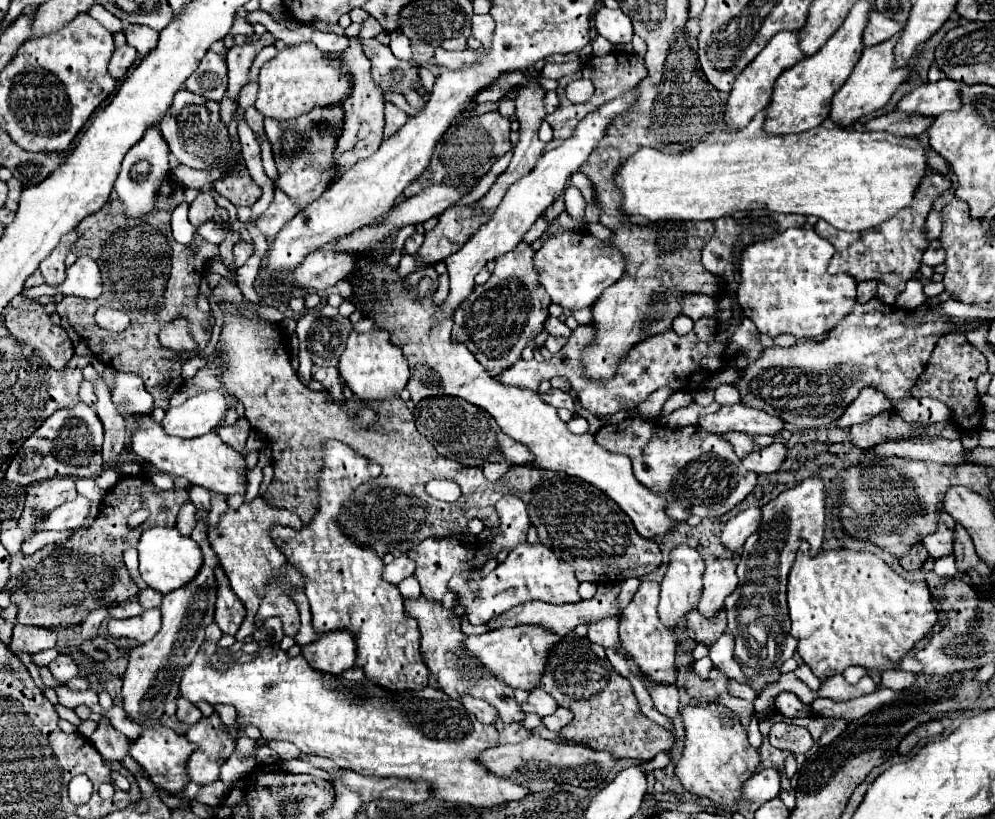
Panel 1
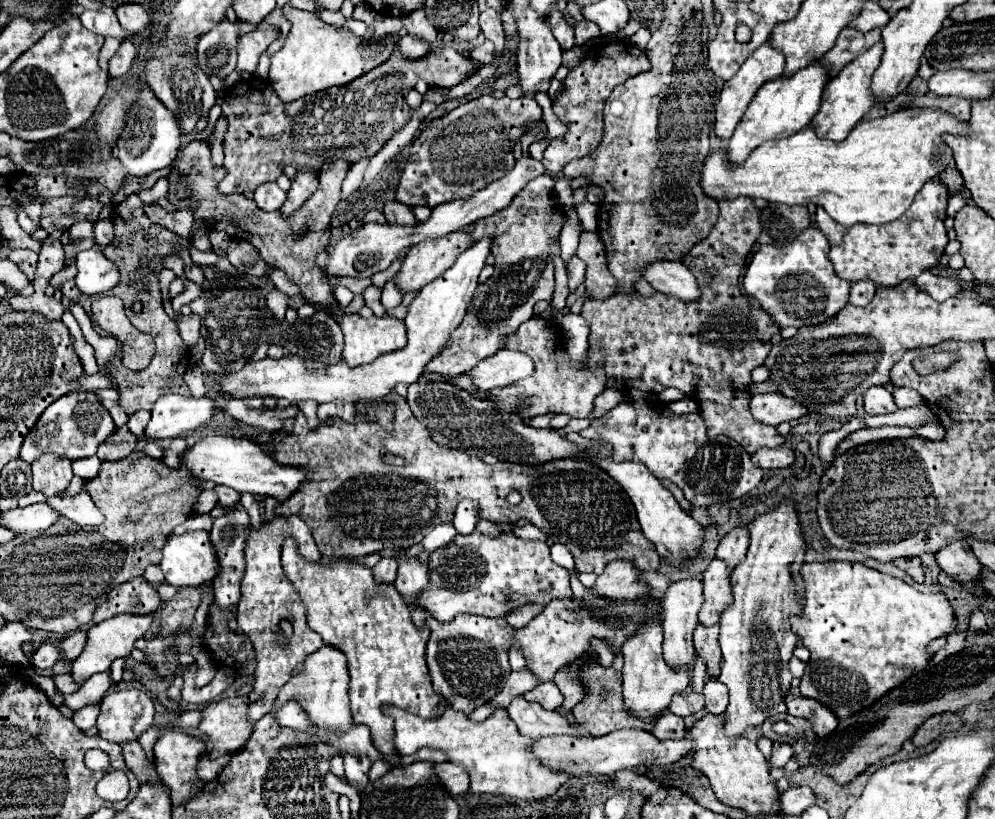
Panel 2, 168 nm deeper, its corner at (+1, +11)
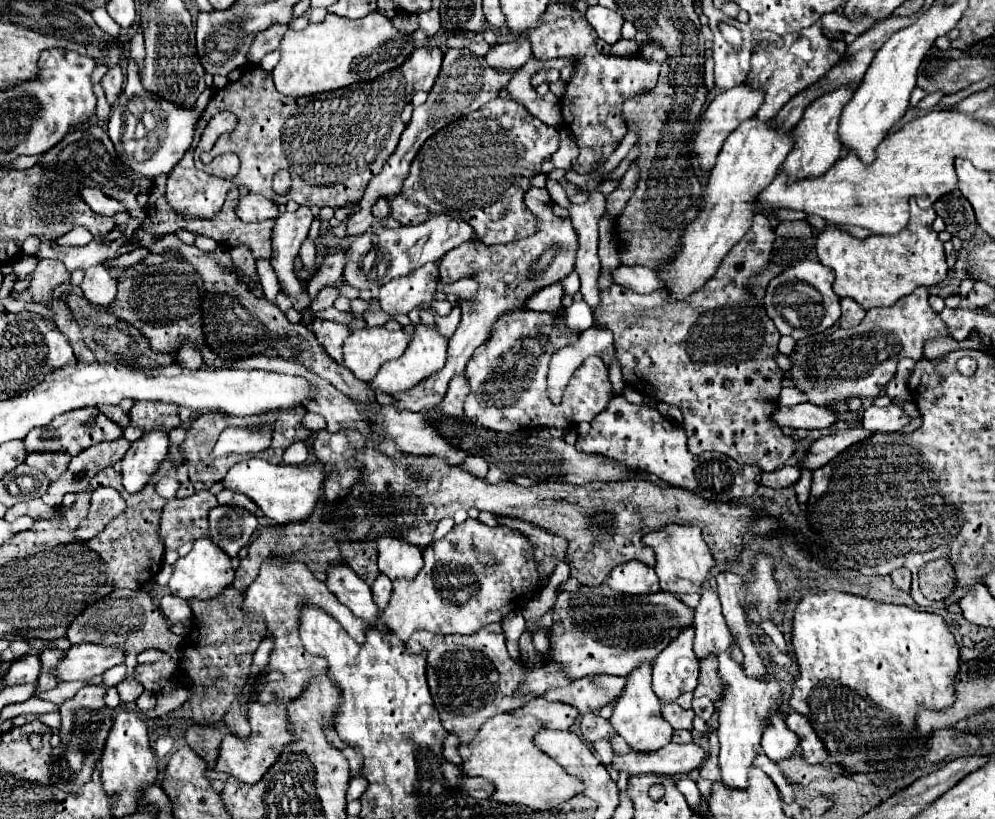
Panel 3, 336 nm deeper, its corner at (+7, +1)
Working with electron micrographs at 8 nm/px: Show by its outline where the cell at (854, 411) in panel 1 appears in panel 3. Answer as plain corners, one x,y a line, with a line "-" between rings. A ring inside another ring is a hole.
870,405
862,413
862,427
868,431
896,433
908,423
910,423
910,417
898,405
888,405
888,407

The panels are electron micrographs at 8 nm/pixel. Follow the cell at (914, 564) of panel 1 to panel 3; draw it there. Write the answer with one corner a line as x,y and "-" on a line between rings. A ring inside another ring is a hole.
896,569
890,573
892,581
902,589
902,591
910,591
910,571
908,569

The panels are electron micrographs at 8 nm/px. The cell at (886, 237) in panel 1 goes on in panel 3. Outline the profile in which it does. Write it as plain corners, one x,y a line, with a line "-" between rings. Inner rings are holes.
910,201
910,223
896,235
870,235
856,239
832,225
816,237
816,251
822,265
836,273
834,291
838,297
854,299
864,311
874,307
890,307
900,297
910,295
916,287
932,287
946,279
948,265
944,259
942,241
932,229
936,219
934,209
920,209

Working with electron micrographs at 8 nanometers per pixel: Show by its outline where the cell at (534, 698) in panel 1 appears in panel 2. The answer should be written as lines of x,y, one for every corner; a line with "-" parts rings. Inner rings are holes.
540,683
536,689
524,693
524,699
540,703
548,711
554,711
562,705
562,693
558,691
558,687
554,683

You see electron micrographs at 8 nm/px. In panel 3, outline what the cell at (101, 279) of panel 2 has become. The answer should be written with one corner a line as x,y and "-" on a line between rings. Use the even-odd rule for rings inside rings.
94,265
86,269
86,275
80,287
84,291
84,297
90,303
108,305
116,299
116,281
110,277
110,273
102,265

